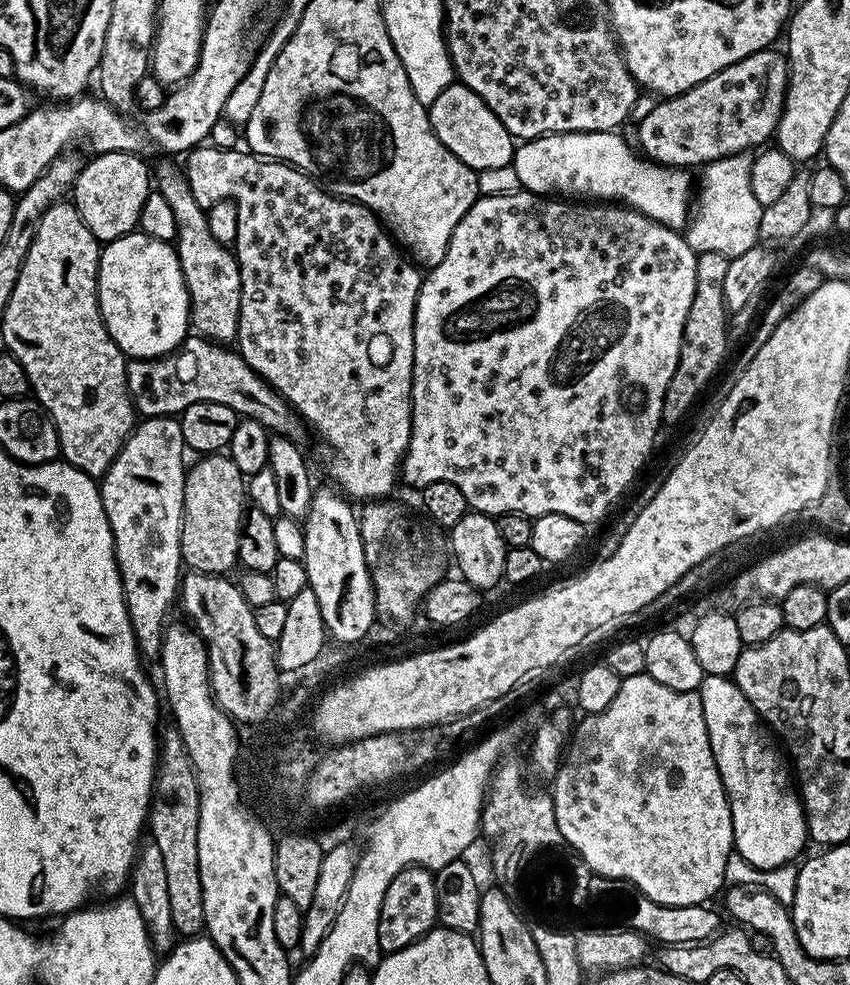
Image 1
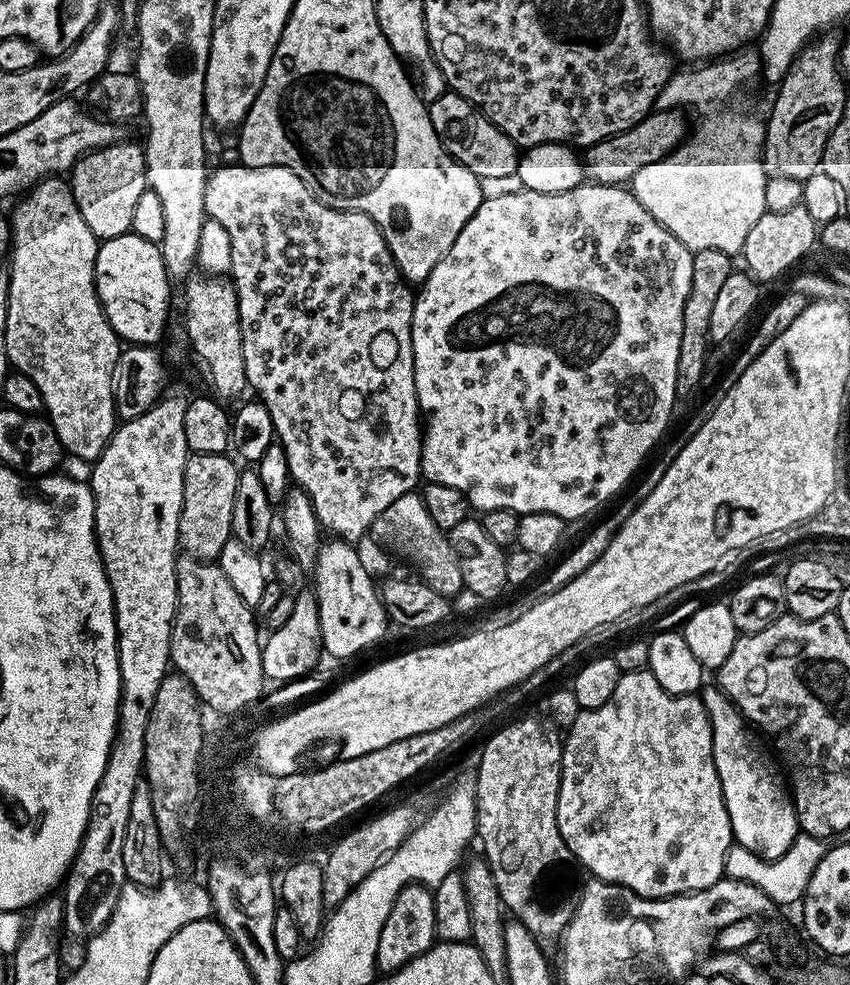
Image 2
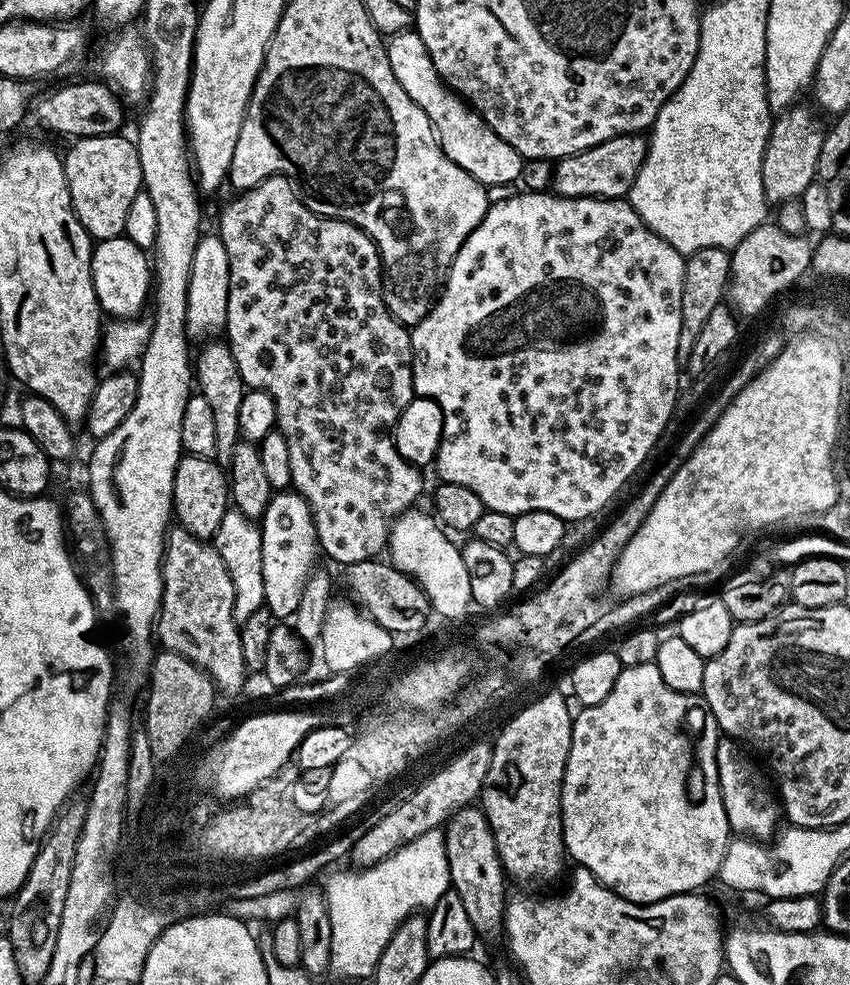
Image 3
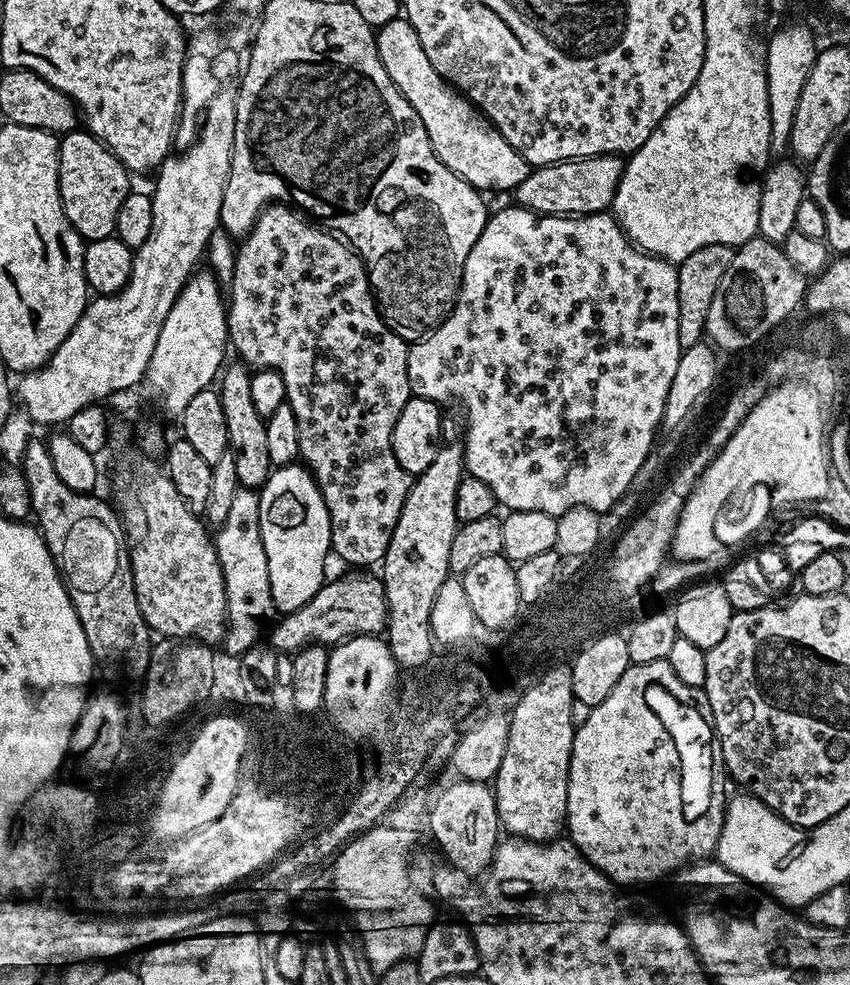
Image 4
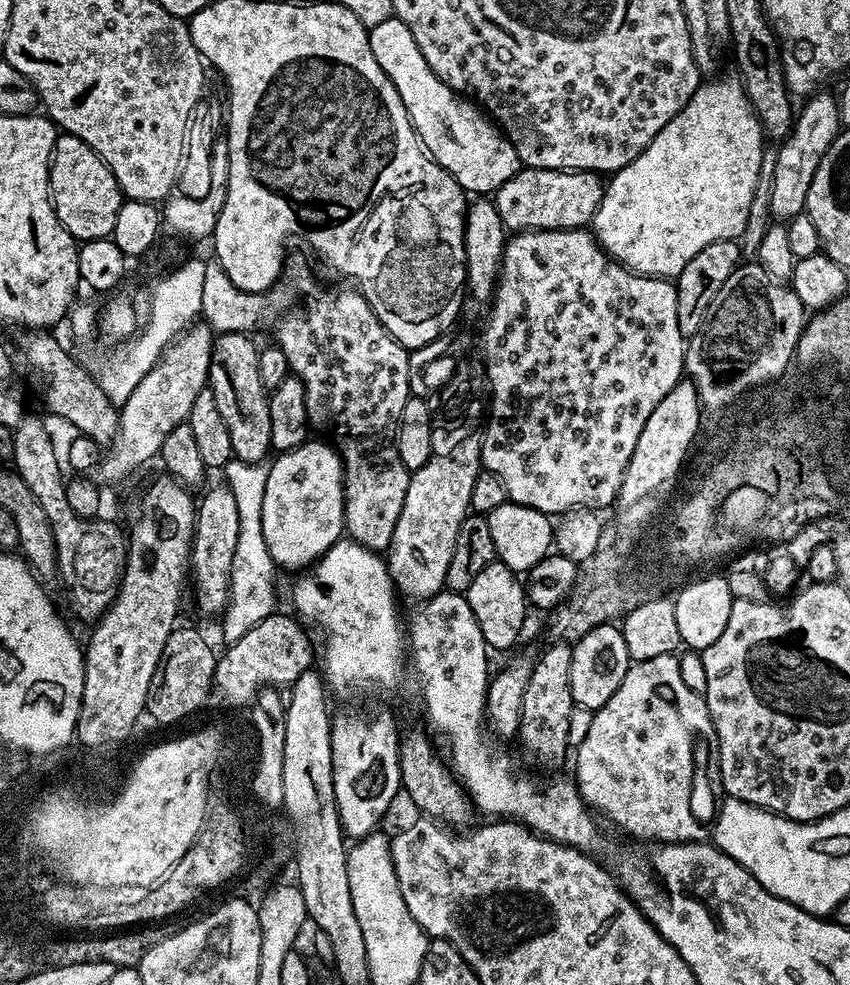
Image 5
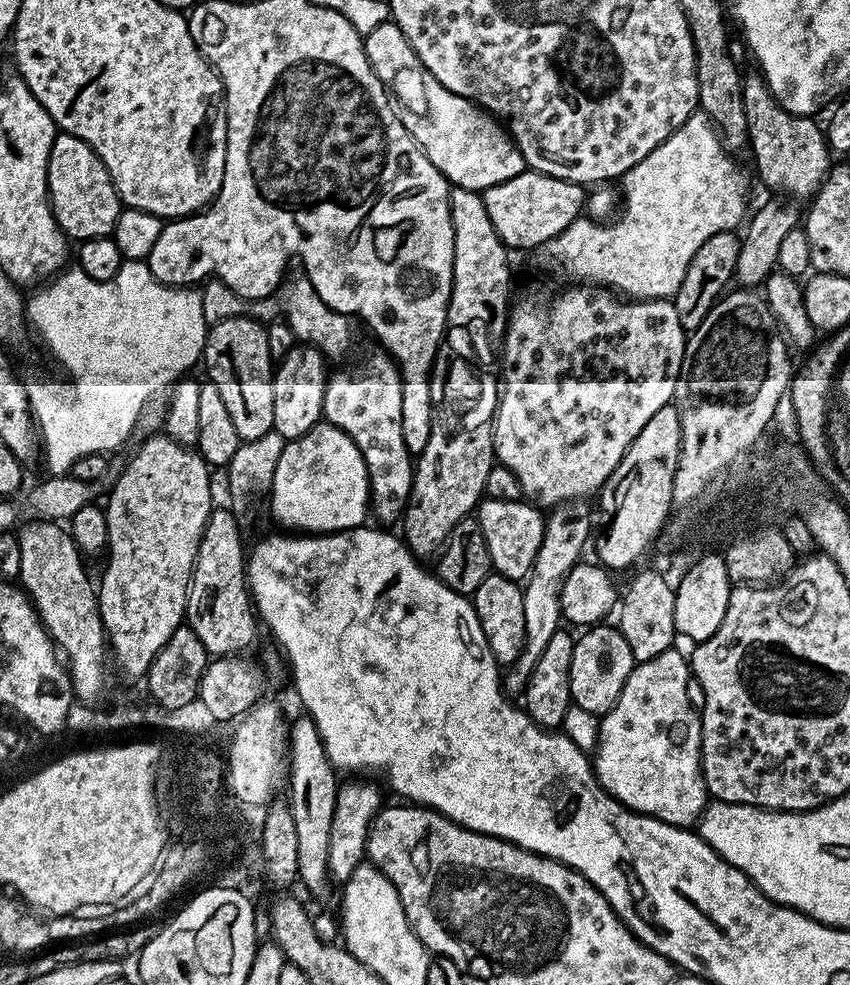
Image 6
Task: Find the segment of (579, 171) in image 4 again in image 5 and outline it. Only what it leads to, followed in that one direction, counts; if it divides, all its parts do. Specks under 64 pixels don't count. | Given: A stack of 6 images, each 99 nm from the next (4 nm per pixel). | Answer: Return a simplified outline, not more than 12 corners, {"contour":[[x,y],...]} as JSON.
{"contour":[[521,167],[494,193],[508,230],[591,225],[597,173]]}

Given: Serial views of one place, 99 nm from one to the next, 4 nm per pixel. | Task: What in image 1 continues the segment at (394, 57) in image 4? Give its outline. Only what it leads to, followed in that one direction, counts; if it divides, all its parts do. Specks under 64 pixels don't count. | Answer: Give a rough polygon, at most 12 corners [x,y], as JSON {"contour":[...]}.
{"contour":[[453,82],[427,110],[432,133],[477,173],[506,168],[514,137]]}

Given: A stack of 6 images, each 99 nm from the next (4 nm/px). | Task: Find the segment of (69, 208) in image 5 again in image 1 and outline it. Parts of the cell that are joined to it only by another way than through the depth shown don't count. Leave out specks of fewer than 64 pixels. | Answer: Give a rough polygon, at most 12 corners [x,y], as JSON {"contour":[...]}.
{"contour":[[134,152],[91,157],[70,189],[107,242],[137,231],[150,168]]}

